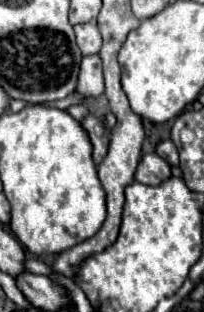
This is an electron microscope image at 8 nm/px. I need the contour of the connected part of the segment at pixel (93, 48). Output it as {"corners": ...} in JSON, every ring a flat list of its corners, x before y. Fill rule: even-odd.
{"corners":[[85,22,85,24,77,24,75,26,75,36,77,36,77,44,81,48,83,54,95,54,101,48,101,34,95,22]]}

